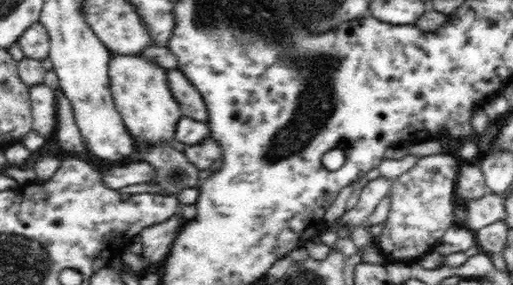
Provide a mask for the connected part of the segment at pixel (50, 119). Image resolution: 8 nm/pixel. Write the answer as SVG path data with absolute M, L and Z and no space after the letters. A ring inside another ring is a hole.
M40 83L29 88L31 112L33 115L32 129L42 137L53 137L57 129L56 98L54 90Z

